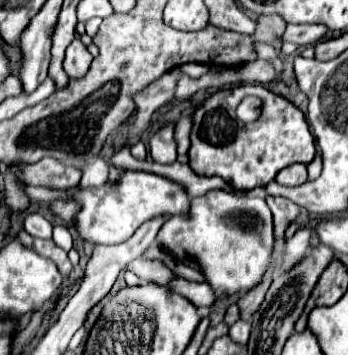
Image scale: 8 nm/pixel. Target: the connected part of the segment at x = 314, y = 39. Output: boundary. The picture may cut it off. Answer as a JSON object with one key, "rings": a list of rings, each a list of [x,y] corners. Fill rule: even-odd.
{"rings":[[[288,25],[284,31],[282,43],[294,43],[298,47],[316,45],[328,29],[324,25]]]}

